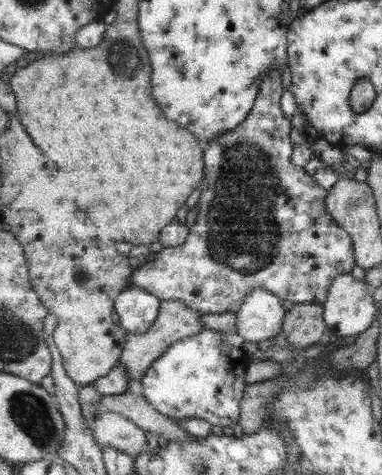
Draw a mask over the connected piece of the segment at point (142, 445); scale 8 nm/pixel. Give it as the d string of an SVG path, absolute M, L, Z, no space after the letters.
M106 410L99 412L92 430L103 450L115 448L134 458L148 451L145 430L142 426L123 417L121 413Z

